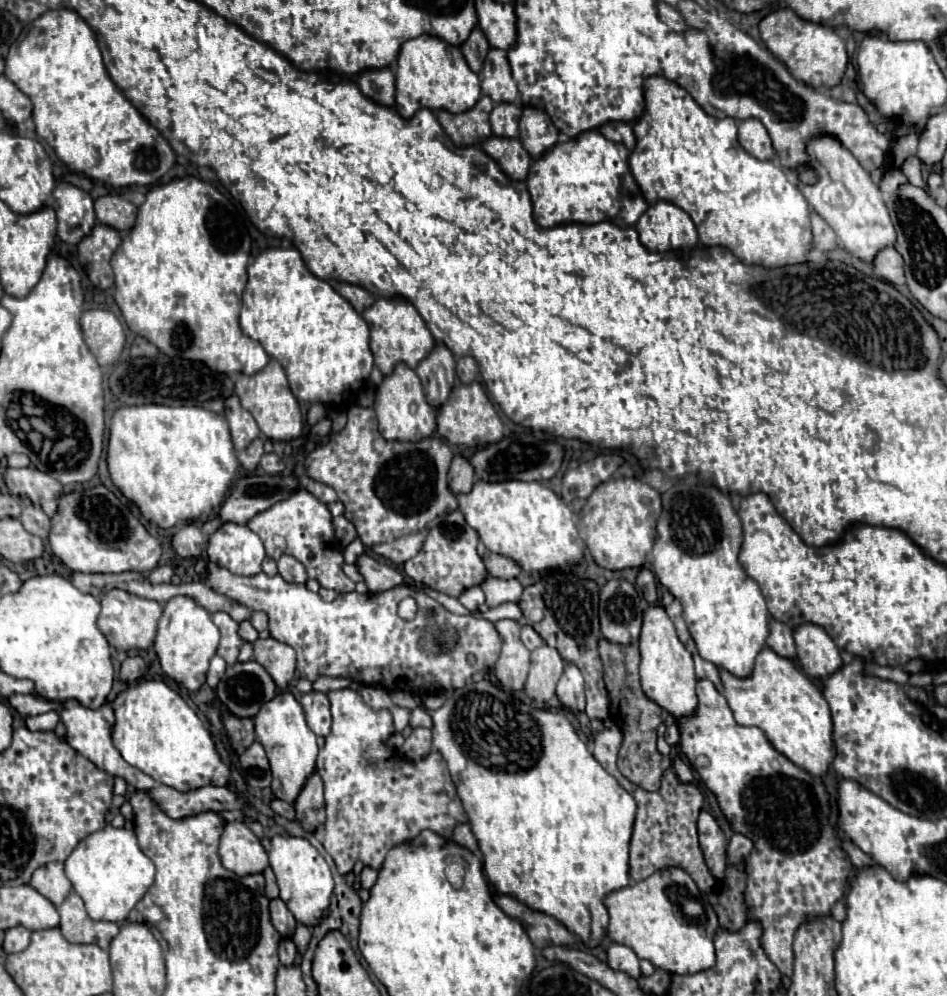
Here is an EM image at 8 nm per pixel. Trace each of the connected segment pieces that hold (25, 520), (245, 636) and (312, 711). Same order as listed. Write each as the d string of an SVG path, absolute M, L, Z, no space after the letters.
M36 506L24 508L22 514L20 514L20 522L30 534L36 534L36 536L40 536L44 540L50 534L50 518L42 512L42 508L36 508Z
M250 620L238 622L238 636L240 636L244 642L256 642L256 640L258 640L258 632L256 632L256 628L250 624Z
M312 690L308 694L302 694L300 704L304 708L306 722L308 722L310 730L316 736L328 736L328 732L330 732L330 702L328 702L326 694Z

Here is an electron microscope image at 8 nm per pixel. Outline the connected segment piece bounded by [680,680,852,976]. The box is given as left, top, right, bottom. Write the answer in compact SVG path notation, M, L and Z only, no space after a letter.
M698 680L698 712L690 718L680 720L680 748L690 760L692 768L700 774L706 788L716 796L724 818L730 822L736 834L744 834L752 840L754 850L750 852L744 872L746 872L746 906L750 920L762 926L760 944L766 956L776 964L776 968L792 976L794 964L794 934L796 930L812 918L830 916L832 906L844 898L848 888L848 878L852 872L852 860L842 848L834 826L830 824L830 796L820 778L812 778L806 770L792 764L786 756L776 752L760 728L748 728L736 724L726 698L714 688L710 680Z

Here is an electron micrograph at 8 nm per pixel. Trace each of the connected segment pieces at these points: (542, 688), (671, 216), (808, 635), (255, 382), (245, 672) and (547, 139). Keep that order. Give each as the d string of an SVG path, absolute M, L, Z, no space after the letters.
M546 644L536 648L532 652L532 666L524 686L526 694L538 704L546 704L556 692L556 684L562 672L564 672L564 660L556 652L556 648L550 648Z
M670 202L652 204L634 228L650 252L682 252L688 256L698 246L694 222L682 208Z
M804 624L798 628L794 632L794 640L798 648L798 660L808 676L826 680L844 666L840 650L816 624Z
M270 360L268 366L264 370L260 370L254 376L244 376L238 374L236 376L236 388L234 388L236 396L240 398L242 406L254 416L258 428L262 430L262 434L270 440L276 442L290 442L302 436L302 428L304 428L304 416L300 412L300 404L294 398L294 394L290 392L284 368L278 364L278 360Z
M248 660L226 668L216 694L232 716L254 718L260 706L276 696L276 686L258 662Z
M524 108L520 120L520 142L528 150L528 154L538 160L546 154L556 142L560 142L560 132L554 128L552 120L546 112L538 108Z

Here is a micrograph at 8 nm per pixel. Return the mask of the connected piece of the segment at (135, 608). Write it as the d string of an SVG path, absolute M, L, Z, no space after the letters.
M118 588L110 590L106 596L102 596L100 602L102 602L102 612L98 618L98 628L102 628L102 632L106 632L110 646L114 646L116 650L122 650L122 652L130 652L130 650L148 650L154 644L158 620L164 612L162 604L158 604L156 600L138 598L134 594L118 590Z

